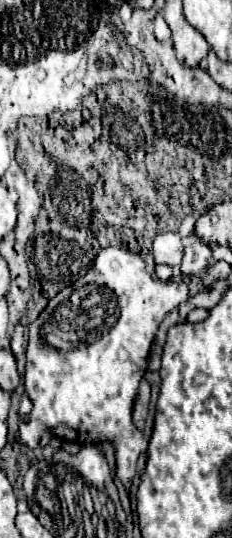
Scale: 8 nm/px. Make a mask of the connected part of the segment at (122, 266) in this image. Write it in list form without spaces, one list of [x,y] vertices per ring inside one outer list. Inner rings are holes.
[[[115,246],[103,248],[95,258],[93,268],[79,278],[79,282],[63,288],[55,298],[51,298],[47,308],[29,326],[25,390],[33,400],[33,410],[29,414],[29,422],[19,424],[21,442],[29,448],[37,448],[45,428],[51,428],[55,436],[75,444],[113,442],[117,454],[117,476],[129,488],[131,478],[135,476],[137,458],[147,450],[147,442],[131,420],[139,380],[147,370],[149,348],[161,320],[187,298],[189,290],[183,280],[161,282],[147,272],[139,254]]]

